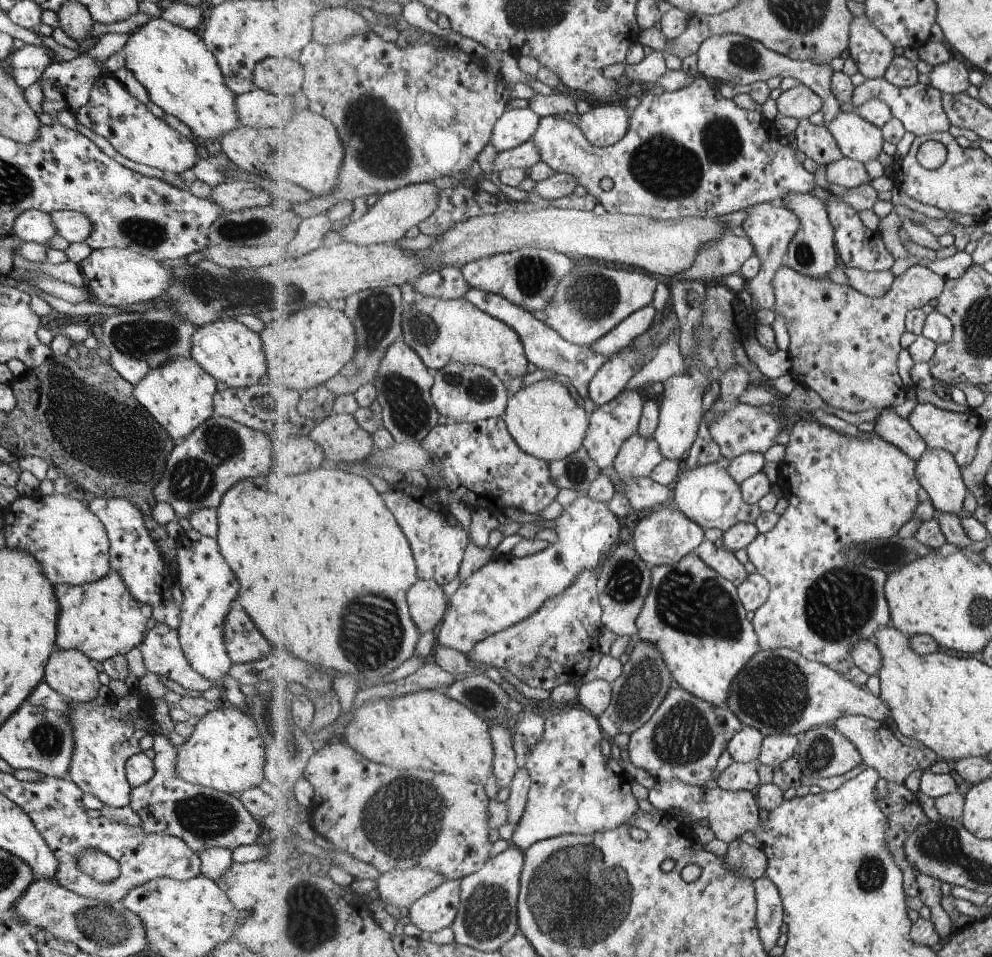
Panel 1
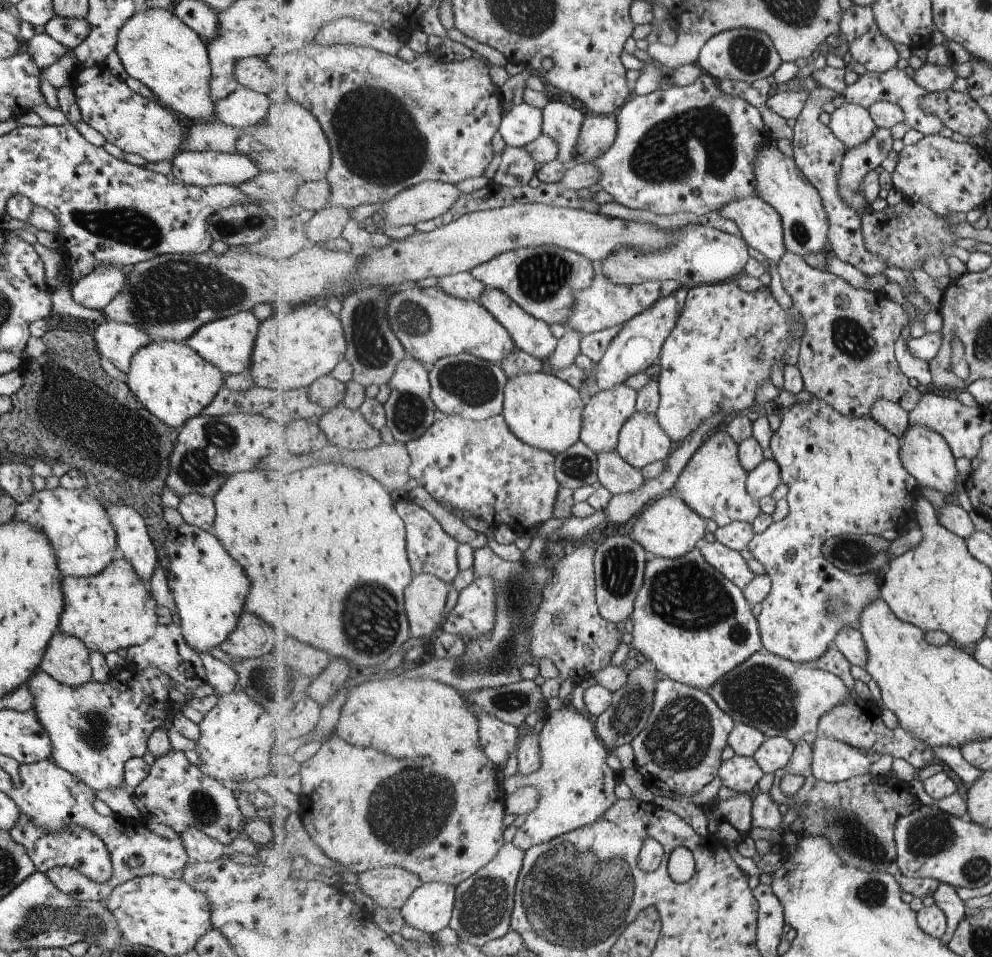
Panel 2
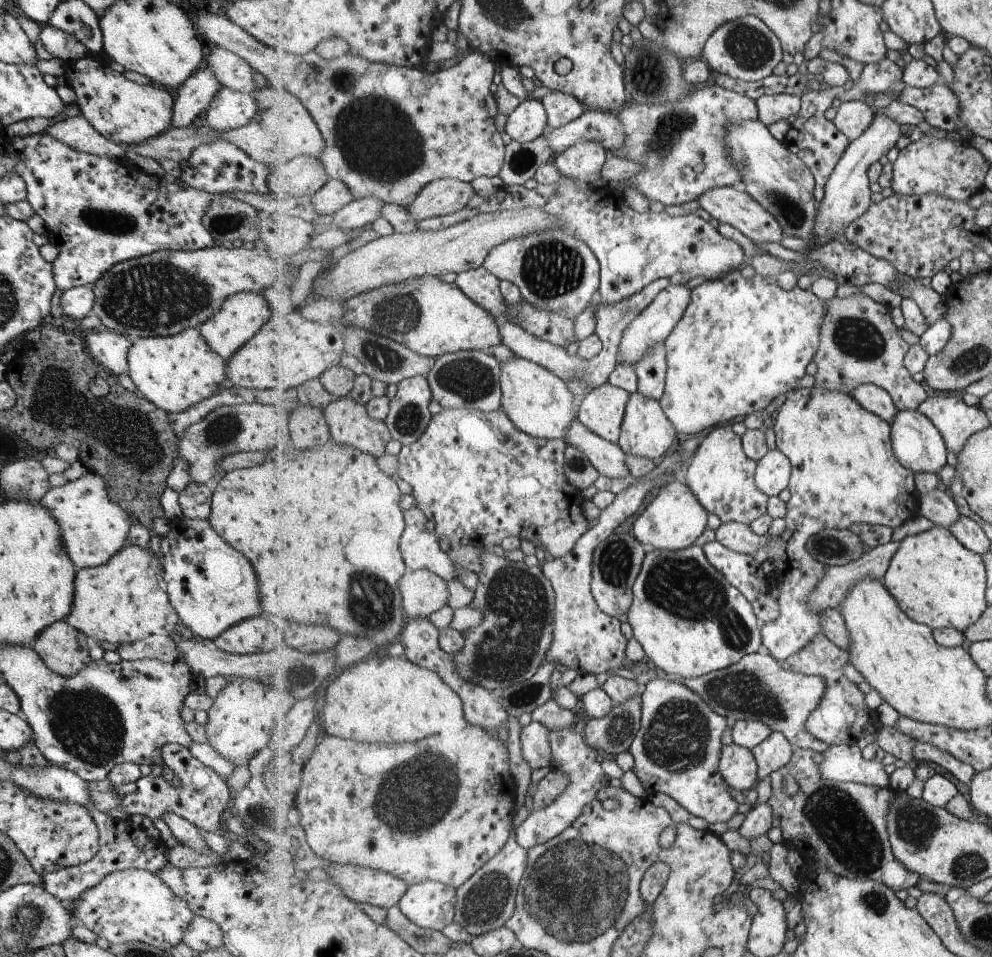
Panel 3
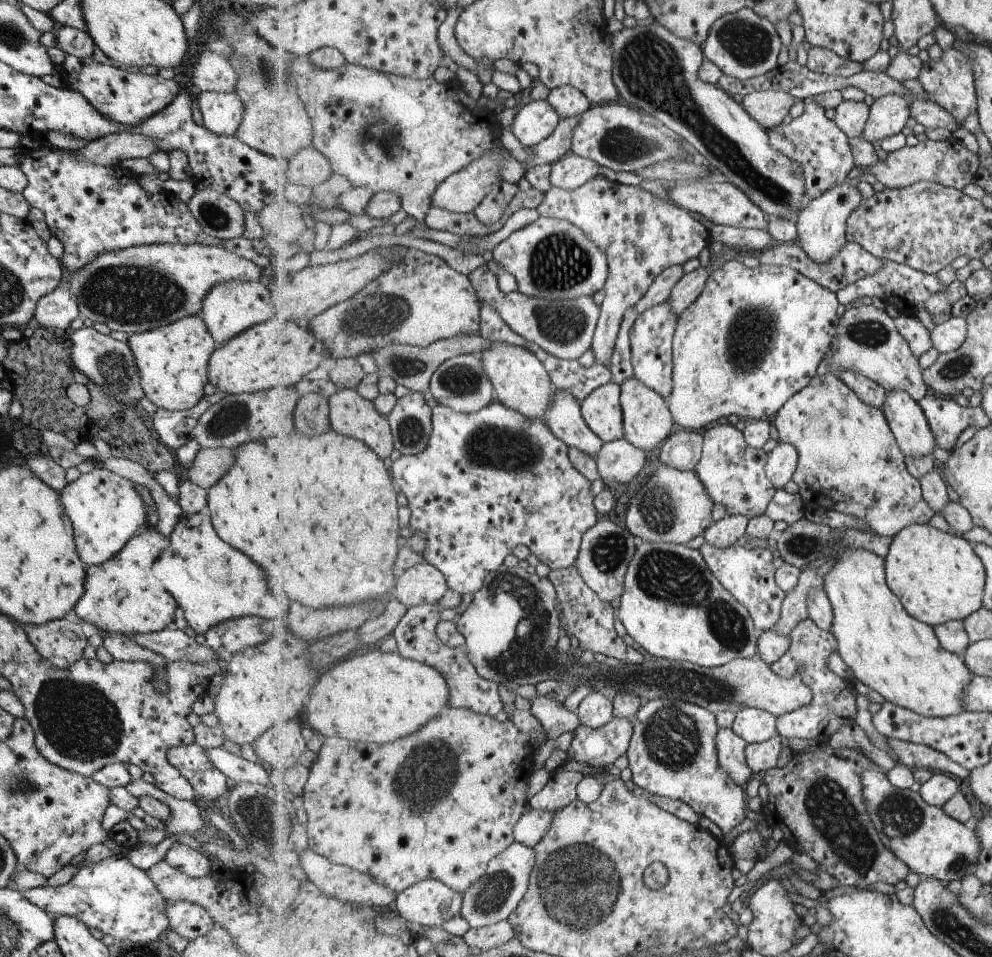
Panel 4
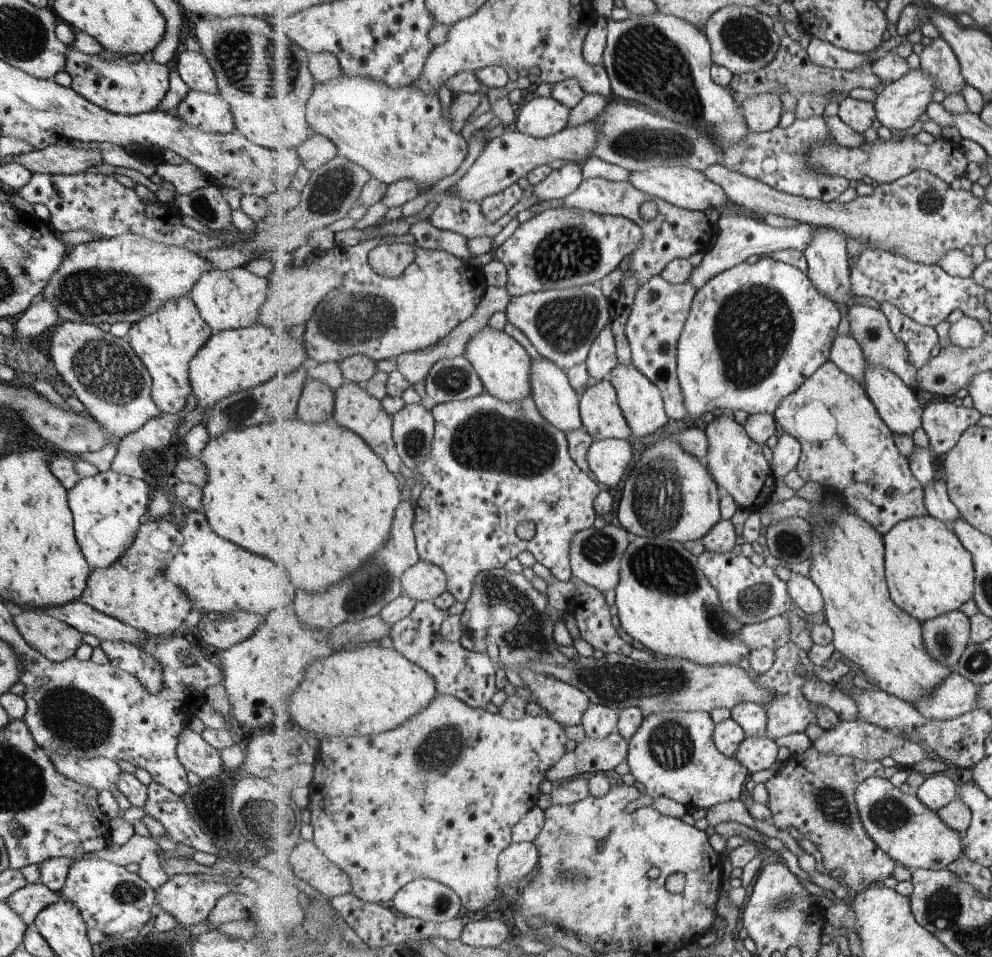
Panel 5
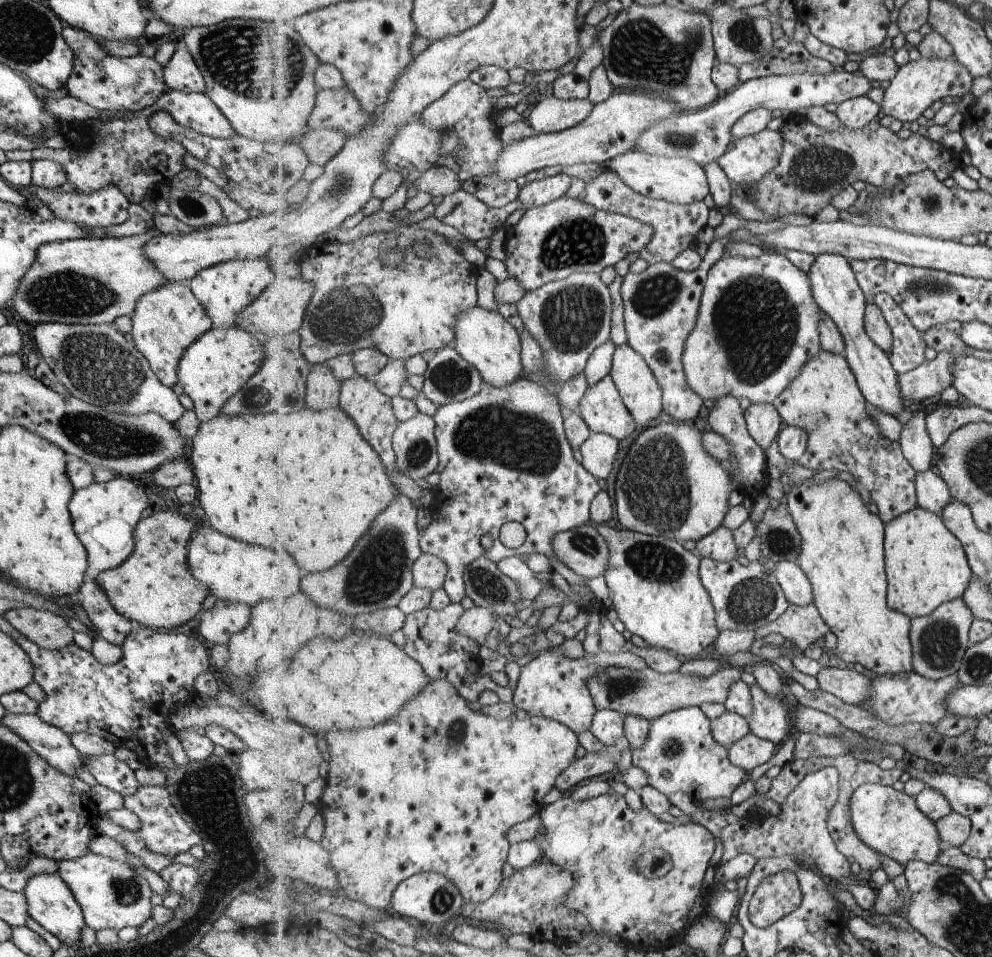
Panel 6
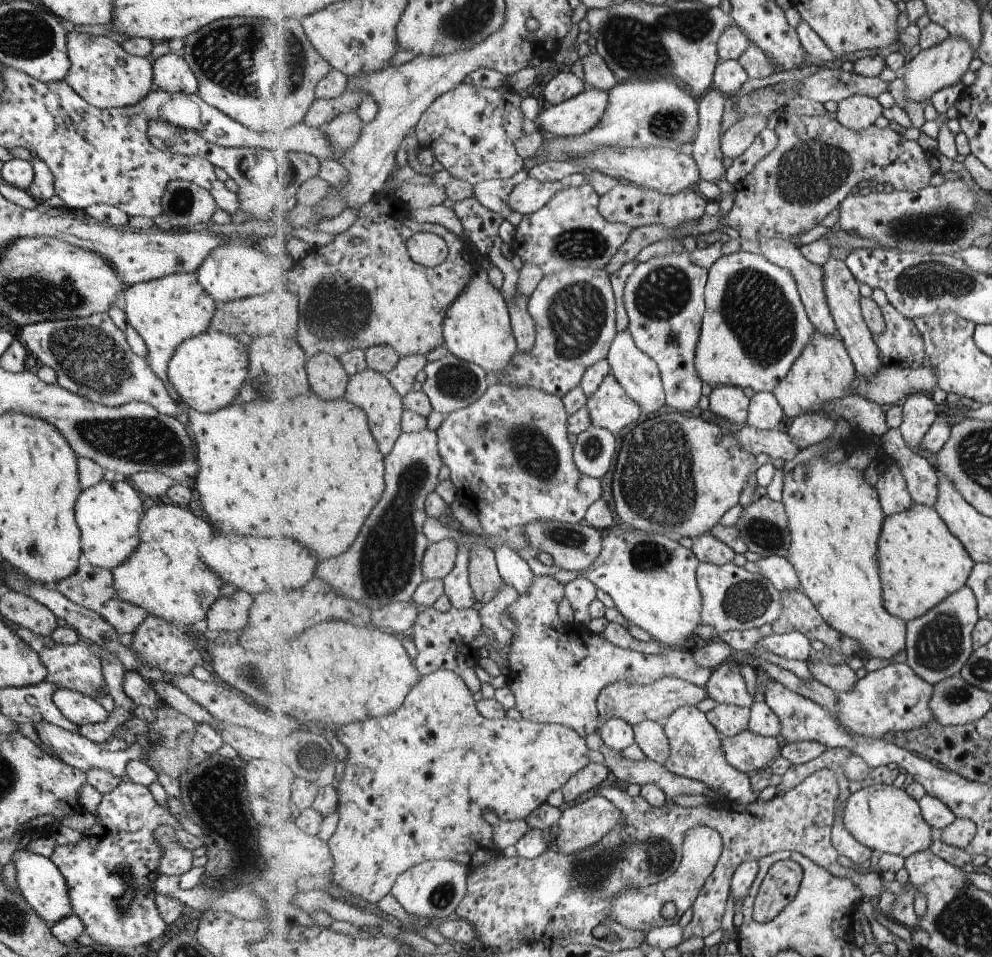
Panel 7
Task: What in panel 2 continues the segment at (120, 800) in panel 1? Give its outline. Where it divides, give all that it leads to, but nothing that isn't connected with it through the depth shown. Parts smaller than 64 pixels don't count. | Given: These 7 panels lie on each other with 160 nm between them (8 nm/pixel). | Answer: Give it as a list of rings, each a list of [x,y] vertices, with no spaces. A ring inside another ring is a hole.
[[[126,665],[115,674],[109,673],[105,682],[89,680],[77,688],[69,688],[49,678],[45,672],[37,669],[26,682],[29,692],[33,692],[33,712],[37,722],[51,742],[51,760],[61,770],[69,772],[88,788],[97,792],[111,788],[125,788],[123,782],[123,766],[132,757],[145,754],[146,742],[156,728],[164,728],[170,724],[168,714],[173,713],[171,701],[167,696],[167,688],[175,686],[175,682],[165,676],[157,668],[139,669]]]

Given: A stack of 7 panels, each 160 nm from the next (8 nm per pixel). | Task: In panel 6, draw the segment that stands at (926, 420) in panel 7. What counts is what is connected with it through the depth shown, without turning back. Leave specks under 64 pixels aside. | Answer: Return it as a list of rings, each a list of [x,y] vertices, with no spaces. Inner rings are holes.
[[[920,406],[914,407],[914,415],[903,426],[900,436],[903,454],[911,466],[919,472],[934,468],[935,445],[930,437],[926,418]]]

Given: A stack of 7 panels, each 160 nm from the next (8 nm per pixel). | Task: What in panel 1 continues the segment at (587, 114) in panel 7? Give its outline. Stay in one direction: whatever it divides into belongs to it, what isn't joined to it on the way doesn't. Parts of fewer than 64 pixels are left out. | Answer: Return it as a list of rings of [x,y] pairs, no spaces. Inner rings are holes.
[[[530,107],[509,110],[498,124],[495,124],[491,144],[497,153],[522,146],[533,139],[535,132],[538,132],[541,120],[539,114]]]

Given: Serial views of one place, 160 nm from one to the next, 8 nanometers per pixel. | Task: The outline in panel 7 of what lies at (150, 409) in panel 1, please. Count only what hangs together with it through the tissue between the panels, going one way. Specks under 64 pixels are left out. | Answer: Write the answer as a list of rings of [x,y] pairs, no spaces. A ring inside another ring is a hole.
[[[174,272],[147,282],[127,285],[121,294],[121,310],[129,324],[142,338],[147,348],[147,364],[151,372],[167,381],[166,366],[175,347],[185,339],[208,330],[214,313],[214,300],[197,282],[196,273]]]

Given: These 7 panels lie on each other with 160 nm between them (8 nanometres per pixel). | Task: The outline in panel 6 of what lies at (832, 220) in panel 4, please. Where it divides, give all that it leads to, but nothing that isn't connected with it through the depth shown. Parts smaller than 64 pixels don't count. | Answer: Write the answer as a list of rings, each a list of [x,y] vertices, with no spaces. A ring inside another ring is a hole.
[[[827,253],[818,255],[812,269],[808,273],[813,286],[814,299],[817,304],[838,324],[846,342],[846,359],[855,373],[863,394],[872,405],[884,410],[887,414],[897,416],[899,412],[910,406],[905,402],[899,373],[895,370],[890,357],[866,331],[866,292],[863,292],[856,276],[855,269],[843,255]]]

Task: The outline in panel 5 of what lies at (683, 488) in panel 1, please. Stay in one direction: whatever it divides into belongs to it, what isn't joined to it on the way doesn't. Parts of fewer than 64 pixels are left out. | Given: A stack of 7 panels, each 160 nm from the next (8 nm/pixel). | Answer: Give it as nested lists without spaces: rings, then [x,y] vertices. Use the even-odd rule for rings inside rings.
[[[723,414],[704,426],[709,440],[709,455],[705,464],[724,494],[732,496],[741,510],[756,513],[768,505],[776,488],[776,476],[772,464],[765,458],[763,446],[754,442],[747,434],[745,425],[739,424],[733,416]]]

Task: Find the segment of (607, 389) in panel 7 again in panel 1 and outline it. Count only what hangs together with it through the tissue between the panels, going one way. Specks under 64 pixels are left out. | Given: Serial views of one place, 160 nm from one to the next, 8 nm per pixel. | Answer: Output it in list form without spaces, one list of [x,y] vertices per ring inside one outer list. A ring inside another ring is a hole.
[[[626,389],[613,402],[596,407],[592,412],[590,431],[587,432],[584,448],[603,471],[613,467],[619,452],[622,451],[623,444],[639,433],[645,404],[643,396],[637,390]]]

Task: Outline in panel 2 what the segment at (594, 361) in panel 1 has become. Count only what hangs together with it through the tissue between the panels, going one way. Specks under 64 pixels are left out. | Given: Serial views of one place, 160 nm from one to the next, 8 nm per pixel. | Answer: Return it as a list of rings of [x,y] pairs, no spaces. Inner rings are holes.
[[[487,288],[480,303],[509,330],[518,349],[541,362],[554,355],[559,339],[553,336],[549,324],[527,313],[507,292]]]

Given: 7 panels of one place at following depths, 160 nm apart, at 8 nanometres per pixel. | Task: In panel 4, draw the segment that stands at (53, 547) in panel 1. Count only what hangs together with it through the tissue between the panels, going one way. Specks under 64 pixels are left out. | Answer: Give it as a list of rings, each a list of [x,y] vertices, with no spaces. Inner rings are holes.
[[[98,468],[89,473],[80,474],[76,480],[67,483],[58,492],[58,495],[64,511],[71,521],[74,547],[84,566],[95,566],[107,562],[116,552],[119,552],[120,548],[123,548],[127,540],[140,532],[140,525],[146,519],[146,506],[133,487],[133,483],[107,469]]]

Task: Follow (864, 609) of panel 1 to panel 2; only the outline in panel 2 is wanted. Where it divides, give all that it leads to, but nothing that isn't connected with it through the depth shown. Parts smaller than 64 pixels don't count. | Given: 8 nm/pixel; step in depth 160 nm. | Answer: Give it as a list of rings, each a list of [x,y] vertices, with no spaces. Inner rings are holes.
[[[813,397],[812,400],[795,403],[792,408],[784,414],[782,423],[778,430],[773,434],[770,449],[781,466],[781,474],[783,483],[788,487],[788,505],[790,513],[780,522],[775,522],[766,532],[756,534],[754,540],[749,544],[748,550],[754,559],[763,565],[766,569],[766,575],[769,575],[772,581],[772,590],[770,597],[763,603],[761,612],[758,616],[758,624],[760,633],[762,634],[762,642],[764,649],[772,654],[787,658],[795,663],[815,663],[821,656],[825,656],[830,648],[838,639],[839,632],[843,632],[843,628],[859,628],[862,623],[863,612],[867,610],[875,602],[882,597],[882,575],[877,573],[864,573],[861,575],[851,575],[842,569],[836,568],[823,554],[823,546],[827,540],[841,535],[880,535],[887,530],[895,529],[901,531],[905,529],[907,524],[915,519],[915,501],[920,495],[920,485],[911,472],[907,471],[906,465],[903,464],[902,458],[902,442],[901,439],[889,432],[887,428],[883,428],[878,421],[873,420],[872,416],[845,416],[841,412],[837,412],[833,406]]]

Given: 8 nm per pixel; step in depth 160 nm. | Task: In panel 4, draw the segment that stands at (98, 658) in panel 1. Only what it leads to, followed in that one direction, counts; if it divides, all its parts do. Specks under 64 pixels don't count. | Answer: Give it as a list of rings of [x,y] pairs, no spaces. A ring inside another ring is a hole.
[[[154,527],[141,529],[107,562],[86,566],[83,594],[72,608],[75,616],[80,622],[101,629],[107,636],[163,630],[169,622],[173,622],[177,603],[151,575],[150,568],[167,545],[168,536],[159,534]]]

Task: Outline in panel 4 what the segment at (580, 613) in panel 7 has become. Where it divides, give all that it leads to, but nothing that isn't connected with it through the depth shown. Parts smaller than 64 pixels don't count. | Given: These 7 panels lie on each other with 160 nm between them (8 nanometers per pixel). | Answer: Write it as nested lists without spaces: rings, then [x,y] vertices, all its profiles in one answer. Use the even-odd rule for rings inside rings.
[[[493,400],[481,410],[470,413],[457,412],[450,406],[438,403],[433,408],[432,425],[433,432],[427,450],[416,455],[402,455],[392,463],[390,470],[397,482],[397,487],[408,499],[412,511],[409,521],[410,528],[414,529],[414,532],[423,532],[426,536],[424,560],[443,572],[449,589],[458,592],[461,596],[467,596],[467,594],[474,594],[473,596],[475,596],[483,588],[487,576],[501,567],[505,558],[511,554],[513,547],[519,546],[519,544],[527,546],[539,561],[545,563],[553,571],[568,569],[576,564],[582,547],[583,535],[599,522],[597,508],[593,504],[596,496],[593,496],[593,492],[591,492],[591,481],[582,472],[579,472],[571,462],[568,444],[563,442],[545,421],[529,418],[522,412],[509,408],[501,401]]]

